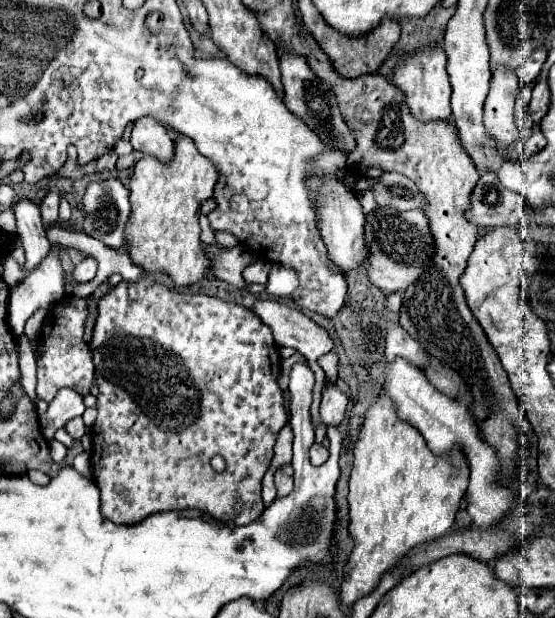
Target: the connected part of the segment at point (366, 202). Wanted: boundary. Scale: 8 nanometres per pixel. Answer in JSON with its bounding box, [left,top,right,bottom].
[357,191,377,213]

